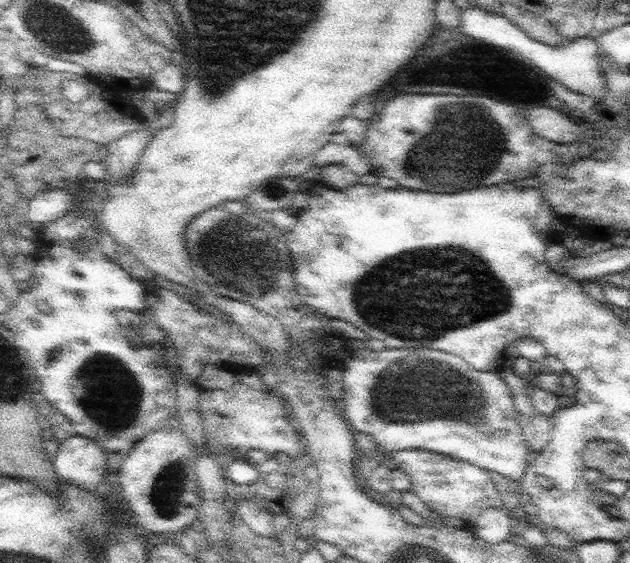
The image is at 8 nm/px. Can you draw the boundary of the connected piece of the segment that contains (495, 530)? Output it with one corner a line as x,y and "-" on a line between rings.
490,507
482,510
480,517
476,518
474,523
474,532
488,543
506,541
518,527
508,513
509,510
504,508

